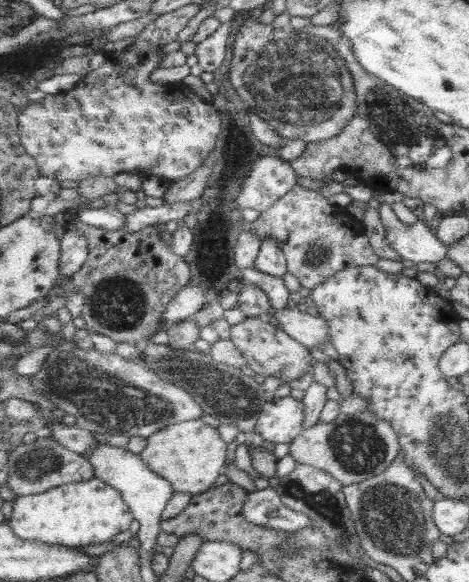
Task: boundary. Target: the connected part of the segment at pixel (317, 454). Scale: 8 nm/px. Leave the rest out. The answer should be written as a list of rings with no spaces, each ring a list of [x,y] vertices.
[[[365,411],[353,415],[339,413],[331,422],[317,422],[307,430],[301,430],[301,434],[291,440],[287,454],[295,464],[317,468],[346,486],[384,472],[399,452],[397,436],[391,426]]]

